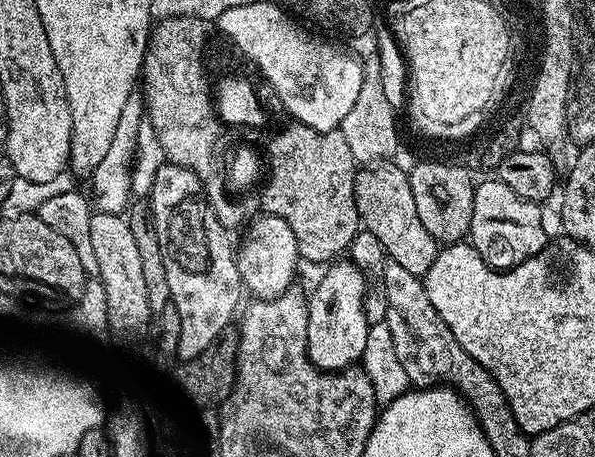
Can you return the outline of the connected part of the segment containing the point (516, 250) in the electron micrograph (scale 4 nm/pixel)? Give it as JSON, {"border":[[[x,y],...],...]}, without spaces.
{"border":[[[481,179],[474,194],[474,218],[468,236],[472,247],[482,254],[488,265],[497,270],[516,268],[544,249],[550,236],[544,233],[544,216],[540,204],[518,198],[501,180]]]}

